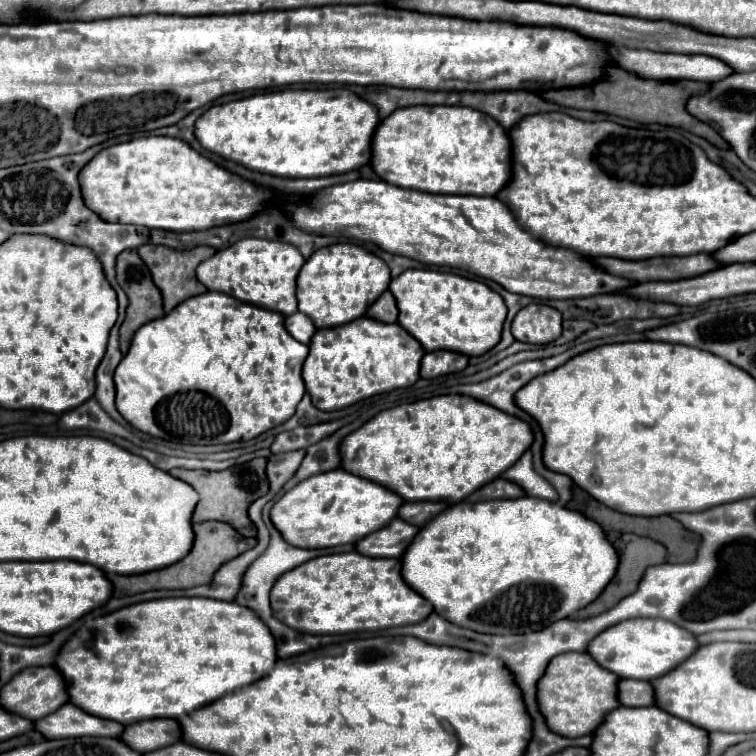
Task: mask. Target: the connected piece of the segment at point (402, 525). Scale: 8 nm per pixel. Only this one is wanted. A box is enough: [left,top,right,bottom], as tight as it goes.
[356,518,418,558]

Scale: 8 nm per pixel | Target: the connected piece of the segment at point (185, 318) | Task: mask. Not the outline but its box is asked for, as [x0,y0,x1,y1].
[114,292,308,444]

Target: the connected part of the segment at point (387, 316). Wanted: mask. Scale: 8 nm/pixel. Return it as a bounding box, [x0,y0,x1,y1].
[366,290,398,322]

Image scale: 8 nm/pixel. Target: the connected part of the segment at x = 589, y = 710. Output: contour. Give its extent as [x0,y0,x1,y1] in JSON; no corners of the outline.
[538,652,620,738]

